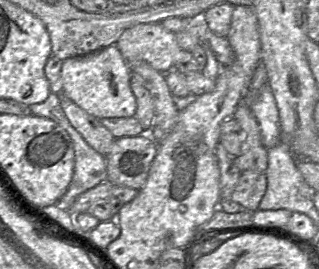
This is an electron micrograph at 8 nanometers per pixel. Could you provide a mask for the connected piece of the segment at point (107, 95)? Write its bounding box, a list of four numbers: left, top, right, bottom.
[60,44,136,119]

